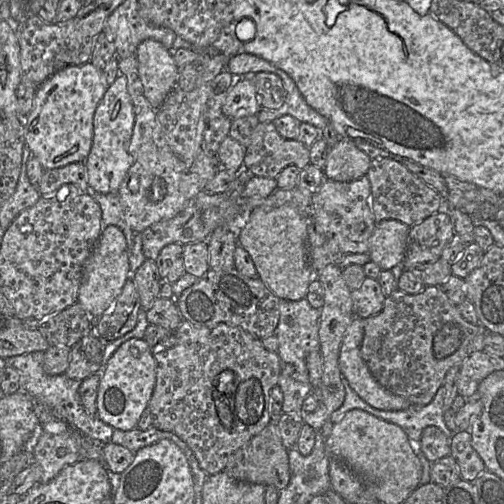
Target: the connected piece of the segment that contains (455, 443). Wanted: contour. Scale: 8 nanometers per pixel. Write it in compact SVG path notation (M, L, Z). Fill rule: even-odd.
M467 431L455 433L450 444L450 456L455 460L460 476L465 481L475 480L483 471L486 471L485 464L471 444L471 434Z

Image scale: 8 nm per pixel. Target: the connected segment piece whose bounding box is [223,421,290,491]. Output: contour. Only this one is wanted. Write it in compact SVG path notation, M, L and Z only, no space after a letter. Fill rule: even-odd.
M277 422L269 423L260 433L239 448L229 458L223 471L242 482L272 485L278 491L286 488L290 482L288 449L283 445Z

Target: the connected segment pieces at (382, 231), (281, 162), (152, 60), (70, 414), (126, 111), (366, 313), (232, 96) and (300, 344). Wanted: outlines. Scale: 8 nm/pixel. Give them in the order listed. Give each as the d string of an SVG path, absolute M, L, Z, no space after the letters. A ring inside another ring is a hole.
M388 219L376 224L369 240L368 254L382 270L391 270L402 264L408 244L409 229L406 224Z
M259 122L245 149L244 168L261 177L276 179L289 165L302 170L309 164L309 148L297 139L280 136L272 122Z
M153 39L142 41L136 52L143 95L152 108L158 109L174 87L177 87L179 68L172 53Z
M34 351L4 359L6 365L14 367L19 372L19 390L25 391L35 401L44 403L70 426L74 426L84 435L99 441L102 445L112 442L111 439L115 428L101 421L97 415L90 415L81 403L79 387L82 381L70 379L65 374L46 374L43 369L44 352L42 351Z
M119 73L112 85L105 92L94 114L94 135L89 155L84 161L87 181L92 193L117 193L133 157L129 148L135 123L135 113L131 96L128 92L127 77Z
M366 277L362 285L351 292L351 298L355 316L366 319L383 310L386 297L378 280Z
M245 76L234 81L222 105L222 112L232 120L244 116L257 116L261 108L252 78Z
M307 298L298 301L281 299L280 318L274 334L278 338L278 355L283 362L294 367L292 378L302 383L309 383L306 358L310 352L319 349L319 325L321 308L313 308Z

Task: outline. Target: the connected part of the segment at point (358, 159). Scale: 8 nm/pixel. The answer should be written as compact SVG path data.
M340 139L331 147L324 167L327 179L351 182L367 175L372 159L354 141Z

